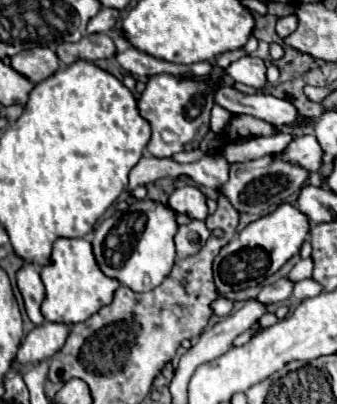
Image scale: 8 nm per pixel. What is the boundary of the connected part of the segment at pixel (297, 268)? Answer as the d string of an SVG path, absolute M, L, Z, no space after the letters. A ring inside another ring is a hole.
M302 259L300 263L294 265L294 269L288 273L288 279L290 281L302 281L306 277L310 277L310 267L312 267L312 259Z

